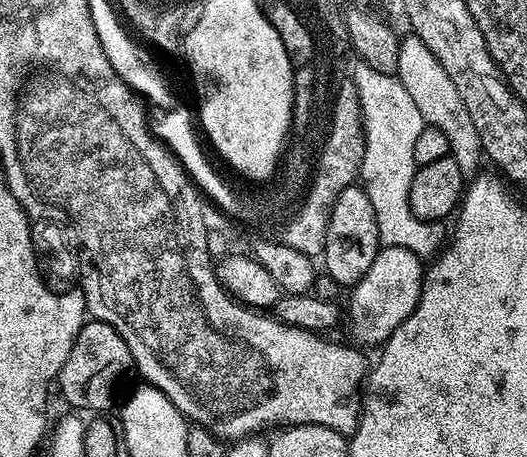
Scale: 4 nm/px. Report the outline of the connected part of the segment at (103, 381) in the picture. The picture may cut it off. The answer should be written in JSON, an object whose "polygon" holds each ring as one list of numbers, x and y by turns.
{"polygon":[[89,319,80,327,74,346,70,350,70,358,62,366,58,377,58,388,68,404,76,408,85,408,92,414,104,414,116,400,116,383,133,367,130,350,126,342,118,334,113,324,106,321]]}

